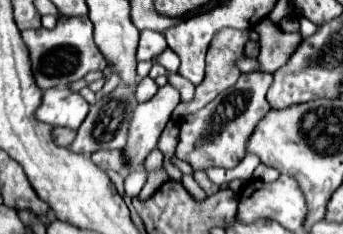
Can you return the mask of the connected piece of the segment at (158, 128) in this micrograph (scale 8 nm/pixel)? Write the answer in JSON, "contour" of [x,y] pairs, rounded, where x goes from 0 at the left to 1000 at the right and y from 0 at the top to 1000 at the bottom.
{"contour":[[[496,355],[466,372],[437,432],[402,440],[379,509],[373,611],[356,637],[367,688],[367,722],[362,722],[367,739],[420,714],[420,679],[461,620],[472,551],[490,526],[496,483],[519,440],[525,440],[525,406]]]}

